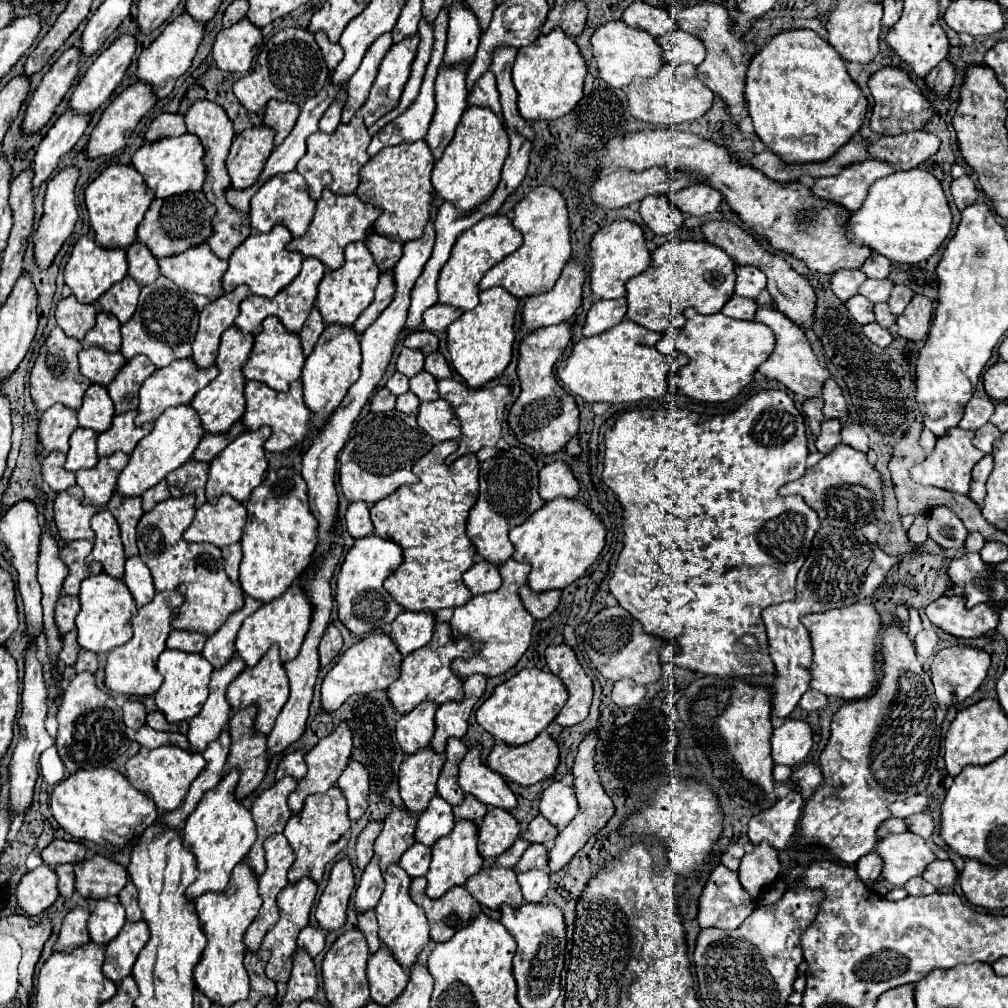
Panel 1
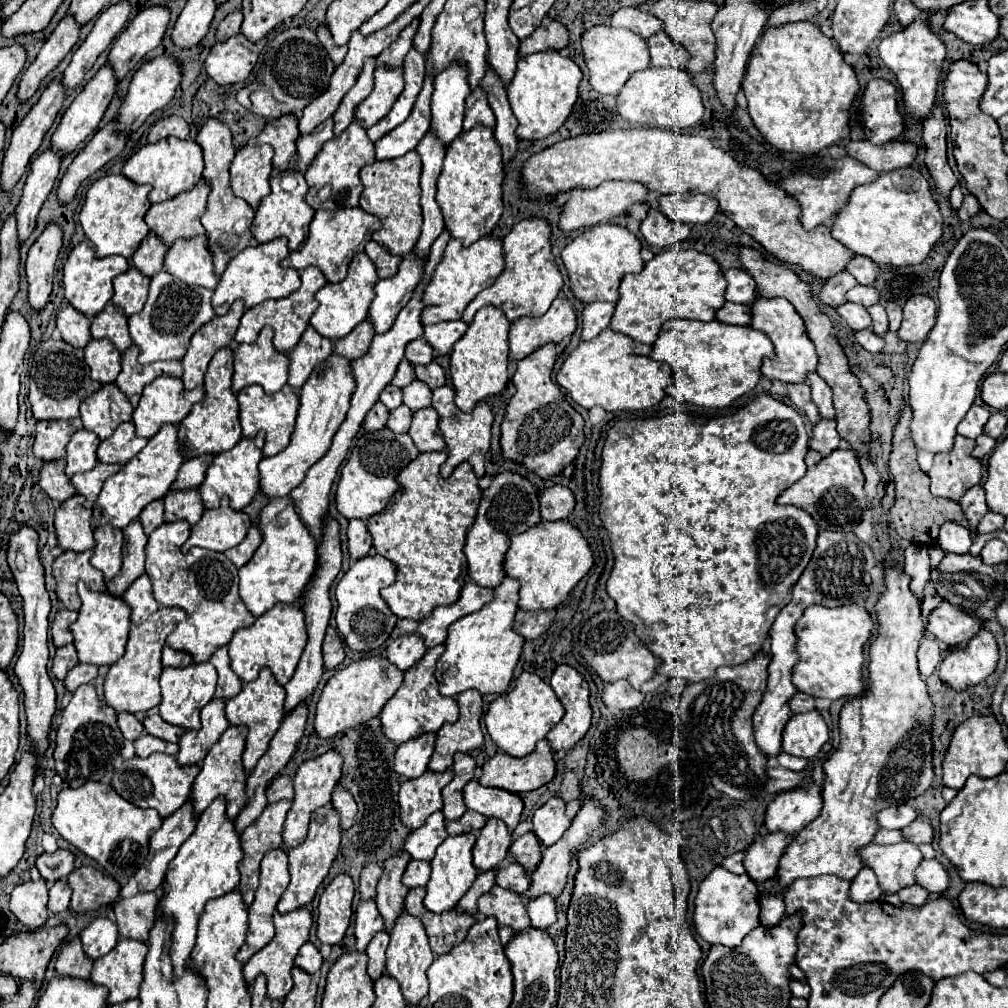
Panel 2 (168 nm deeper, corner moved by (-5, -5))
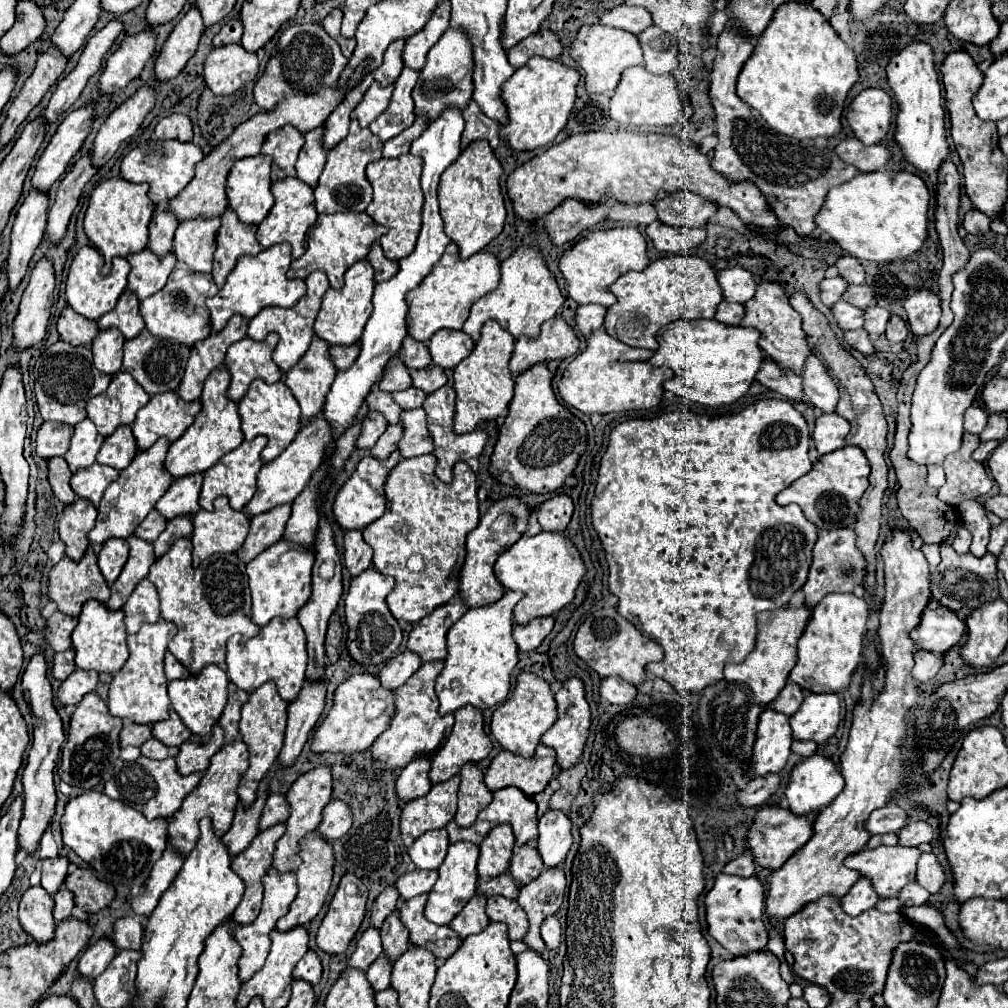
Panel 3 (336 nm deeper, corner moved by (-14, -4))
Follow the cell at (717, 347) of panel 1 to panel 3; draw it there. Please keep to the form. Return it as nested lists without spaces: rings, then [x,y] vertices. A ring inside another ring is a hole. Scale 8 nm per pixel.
[[[722,301],[718,305],[716,319],[680,319],[662,327],[656,337],[660,347],[650,363],[656,367],[664,365],[674,371],[674,377],[664,383],[664,389],[688,401],[710,407],[738,401],[750,389],[764,363],[764,351],[758,347],[760,333],[748,327],[734,327],[742,323],[744,313],[742,303]]]

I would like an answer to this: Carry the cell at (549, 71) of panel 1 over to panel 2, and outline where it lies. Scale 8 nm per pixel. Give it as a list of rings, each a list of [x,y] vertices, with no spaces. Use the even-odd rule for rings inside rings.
[[[539,52],[519,58],[515,76],[507,86],[509,104],[513,108],[515,118],[519,120],[515,136],[519,140],[541,140],[557,132],[571,114],[571,108],[579,94],[577,88],[581,78],[583,74],[579,66],[571,58],[561,56],[559,52]]]

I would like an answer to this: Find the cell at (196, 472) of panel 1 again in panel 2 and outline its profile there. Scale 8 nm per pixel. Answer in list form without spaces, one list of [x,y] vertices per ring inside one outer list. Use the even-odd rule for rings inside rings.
[[[183,490],[183,492],[169,492],[165,496],[165,522],[185,520],[191,526],[203,514],[201,496],[197,490]]]

